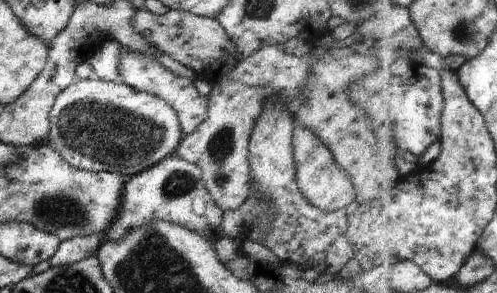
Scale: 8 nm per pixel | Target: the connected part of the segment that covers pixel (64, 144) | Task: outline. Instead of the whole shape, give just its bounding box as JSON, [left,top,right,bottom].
[46,78,183,178]

